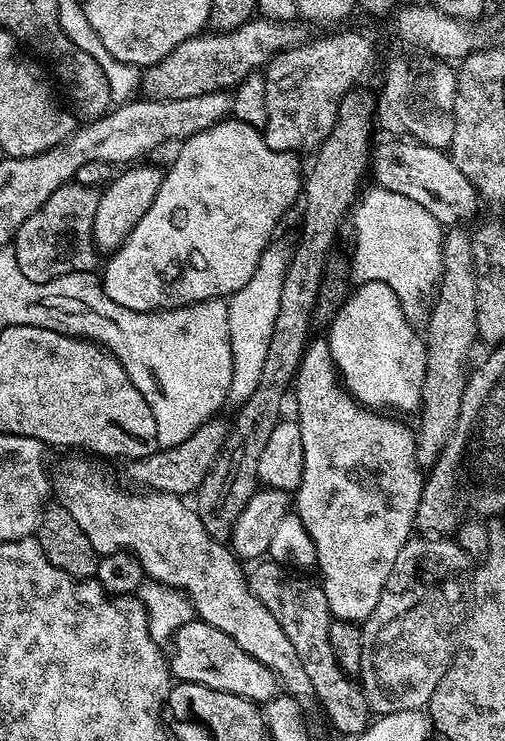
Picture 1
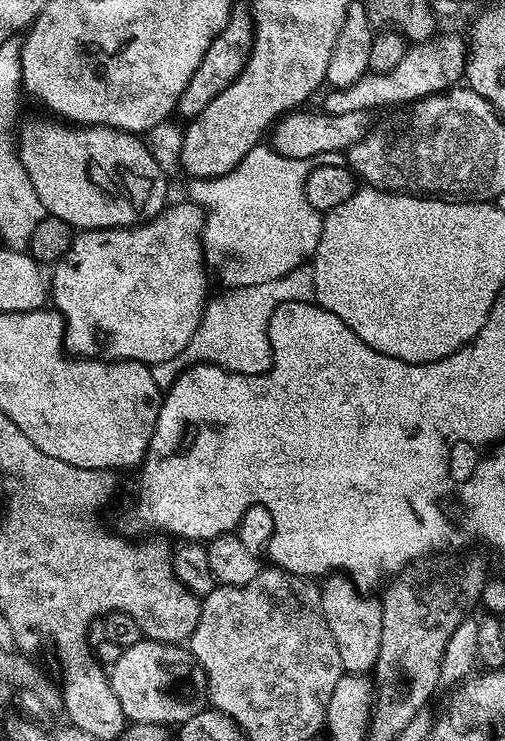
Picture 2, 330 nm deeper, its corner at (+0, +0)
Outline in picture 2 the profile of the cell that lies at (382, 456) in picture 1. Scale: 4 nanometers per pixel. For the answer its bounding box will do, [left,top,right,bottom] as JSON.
[320,574,382,674]

